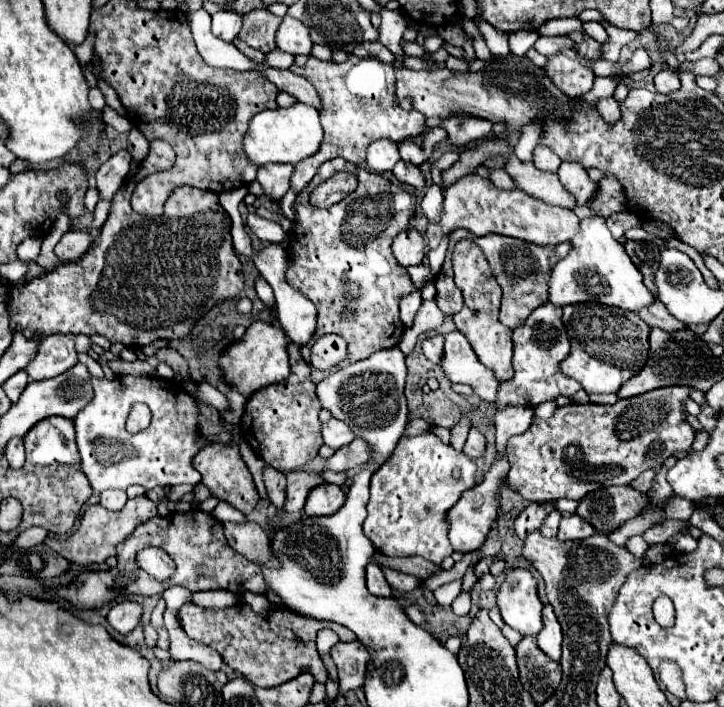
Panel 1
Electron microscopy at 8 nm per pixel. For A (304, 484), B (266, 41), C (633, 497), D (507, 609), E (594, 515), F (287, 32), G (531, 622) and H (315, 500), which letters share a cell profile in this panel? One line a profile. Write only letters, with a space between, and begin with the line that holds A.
A
B
C E
D G
F
H

